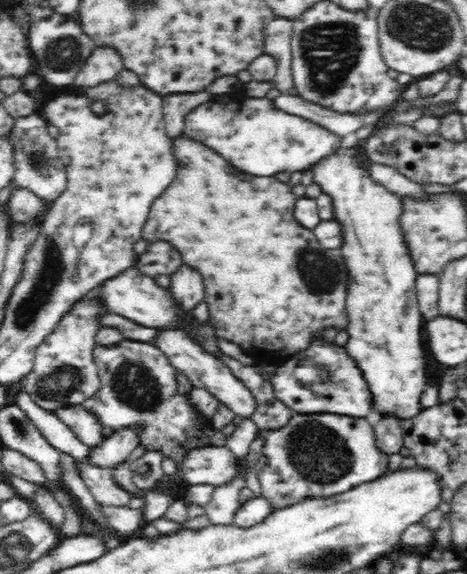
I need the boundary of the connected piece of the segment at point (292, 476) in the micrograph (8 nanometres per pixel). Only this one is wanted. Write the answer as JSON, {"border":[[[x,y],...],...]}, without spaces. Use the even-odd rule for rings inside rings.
{"border":[[[294,412],[283,427],[266,431],[265,435],[263,453],[255,461],[256,474],[260,481],[260,493],[269,499],[274,509],[294,504],[303,498],[341,493],[387,473],[389,455],[381,453],[376,446],[374,420],[371,418],[338,413]]]}

